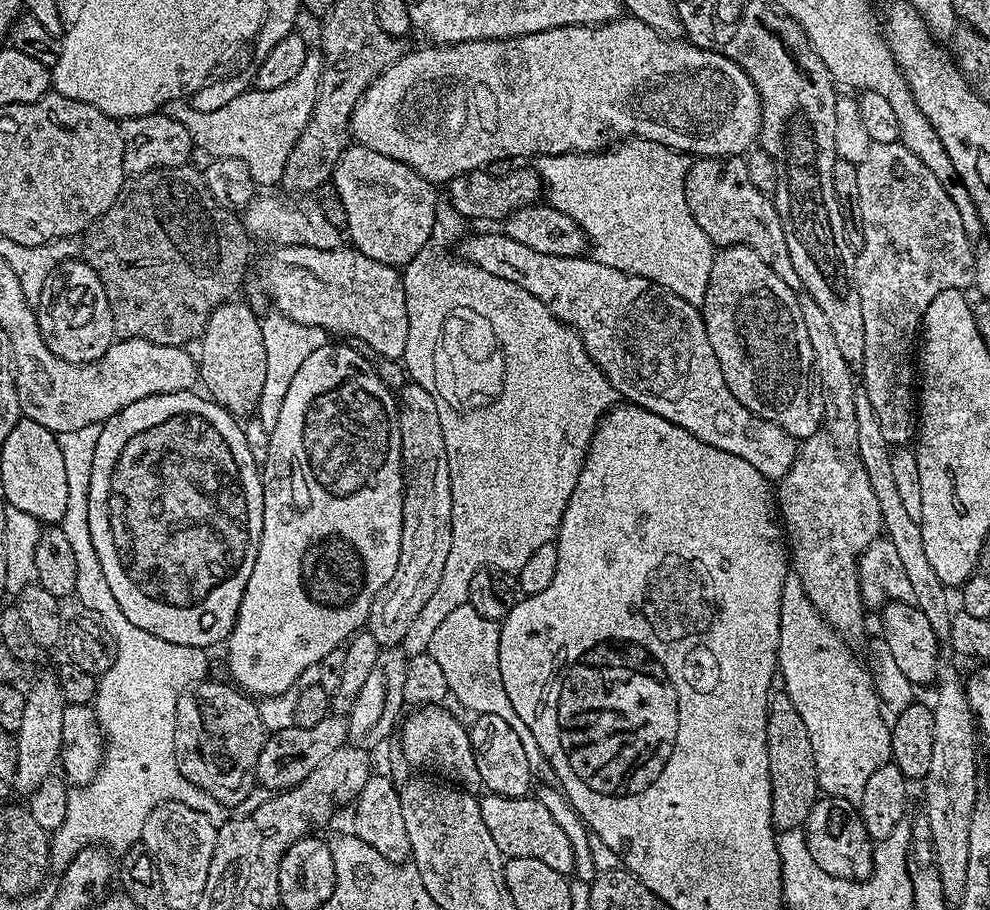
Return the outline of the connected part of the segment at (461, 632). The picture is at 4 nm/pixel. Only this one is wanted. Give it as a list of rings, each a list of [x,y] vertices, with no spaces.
[[[463,604],[458,606],[434,630],[434,638],[430,638],[427,653],[432,655],[446,678],[446,686],[451,699],[456,699],[472,714],[485,716],[494,710],[492,696],[498,697],[498,711],[505,722],[510,722],[517,730],[523,729],[522,718],[514,710],[510,698],[502,691],[502,670],[498,666],[498,642],[500,641],[500,624],[490,618],[482,618],[474,606]]]

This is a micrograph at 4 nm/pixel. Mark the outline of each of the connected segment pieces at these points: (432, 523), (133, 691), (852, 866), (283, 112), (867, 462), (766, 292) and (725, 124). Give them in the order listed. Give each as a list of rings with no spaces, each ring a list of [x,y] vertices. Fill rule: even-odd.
[[[407,382],[396,396],[398,410],[398,430],[402,430],[402,458],[404,459],[404,505],[402,506],[402,538],[398,566],[394,574],[388,577],[386,586],[374,598],[366,630],[380,644],[381,649],[403,645],[406,630],[410,630],[414,618],[422,611],[422,606],[430,602],[438,582],[442,582],[442,569],[446,567],[446,558],[450,554],[451,534],[451,494],[450,466],[447,462],[446,441],[442,436],[442,420],[438,406],[422,386]]]
[[[99,424],[82,426],[79,430],[59,433],[58,439],[62,446],[62,462],[66,465],[66,514],[62,514],[59,527],[62,534],[74,549],[74,563],[78,565],[75,599],[80,599],[81,609],[101,616],[104,625],[116,643],[116,658],[110,670],[99,677],[94,699],[96,721],[101,733],[106,737],[103,745],[103,760],[96,776],[88,784],[76,786],[68,793],[66,802],[66,822],[57,832],[50,836],[50,860],[57,869],[63,870],[86,848],[103,846],[116,854],[123,854],[128,848],[141,843],[142,826],[146,826],[146,818],[150,818],[150,810],[166,802],[182,802],[190,806],[190,810],[198,810],[210,818],[214,825],[224,824],[230,818],[230,810],[222,802],[210,798],[206,790],[194,786],[182,774],[176,761],[174,746],[174,726],[176,725],[176,707],[180,693],[185,692],[193,684],[201,683],[208,672],[209,653],[203,648],[182,646],[178,642],[166,642],[154,634],[146,634],[146,630],[138,630],[126,614],[114,602],[114,594],[110,594],[110,585],[106,582],[106,574],[102,574],[102,562],[98,562],[98,554],[94,550],[94,538],[90,538],[90,474],[94,470],[94,450],[98,450]]]
[[[821,795],[814,802],[803,829],[810,846],[810,858],[814,858],[826,874],[834,874],[834,878],[843,880],[865,880],[871,876],[874,844],[869,840],[866,826],[853,804],[842,798]]]
[[[309,51],[306,66],[286,86],[274,90],[249,90],[238,98],[218,106],[218,110],[203,112],[183,100],[166,102],[164,115],[182,122],[190,130],[190,138],[197,149],[209,152],[208,156],[237,159],[249,167],[256,186],[279,185],[282,170],[286,170],[286,158],[298,142],[302,130],[310,122],[314,104],[318,98],[318,86],[324,69],[324,57],[319,51]]]
[[[863,390],[857,391],[854,398],[855,413],[857,414],[858,436],[854,447],[858,462],[866,470],[866,476],[870,478],[870,486],[874,486],[874,494],[878,497],[878,508],[882,510],[882,520],[884,527],[883,535],[894,544],[895,551],[903,563],[908,581],[914,590],[914,605],[922,614],[926,614],[926,619],[930,621],[930,626],[934,628],[934,634],[942,642],[948,642],[951,638],[953,609],[948,609],[949,589],[934,574],[934,566],[930,566],[926,555],[926,546],[922,546],[922,530],[920,521],[910,518],[906,514],[904,505],[898,494],[898,489],[894,483],[894,473],[890,466],[892,448],[886,442],[886,437],[882,435],[882,429],[878,427],[878,418],[874,418],[874,410],[870,410],[870,398],[866,398]]]
[[[720,248],[712,258],[702,315],[730,394],[797,441],[817,435],[824,422],[822,394],[797,293],[754,250]]]
[[[625,15],[623,18],[617,18],[609,22],[609,24],[582,24],[579,22],[564,22],[559,26],[546,26],[540,32],[534,34],[526,34],[525,36],[509,36],[507,40],[464,40],[461,44],[445,44],[441,43],[440,48],[420,48],[417,52],[409,51],[407,54],[395,60],[386,71],[384,71],[378,79],[373,82],[369,88],[364,91],[360,101],[354,106],[352,111],[352,123],[350,125],[350,136],[359,147],[369,148],[378,154],[386,154],[390,158],[394,158],[398,162],[402,162],[406,166],[414,169],[418,175],[433,186],[447,185],[449,180],[453,180],[455,176],[461,176],[464,172],[474,172],[483,169],[485,166],[492,166],[495,160],[512,160],[515,156],[532,156],[531,158],[539,158],[541,156],[561,156],[562,154],[570,154],[571,152],[599,152],[609,146],[615,145],[617,142],[623,142],[630,139],[649,140],[655,144],[661,144],[667,148],[672,148],[676,152],[691,154],[696,158],[723,158],[725,156],[743,157],[757,143],[760,134],[760,95],[754,90],[754,84],[750,82],[750,78],[737,66],[734,62],[730,62],[730,58],[726,58],[720,52],[714,52],[711,48],[699,48],[698,45],[691,42],[677,42],[667,40],[665,36],[659,36],[654,30],[650,30],[650,26],[646,26],[646,22],[638,22],[633,16]]]

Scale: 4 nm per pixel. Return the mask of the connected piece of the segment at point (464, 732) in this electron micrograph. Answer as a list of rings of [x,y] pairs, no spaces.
[[[430,705],[413,711],[402,724],[400,735],[404,758],[415,769],[426,768],[454,777],[453,783],[469,793],[479,793],[483,784],[478,766],[474,760],[471,733],[469,729],[441,705]]]

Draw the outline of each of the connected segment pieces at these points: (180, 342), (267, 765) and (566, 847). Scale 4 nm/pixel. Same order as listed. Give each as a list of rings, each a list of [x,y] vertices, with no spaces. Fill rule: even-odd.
[[[187,163],[177,168],[159,168],[125,179],[114,206],[110,206],[110,210],[106,210],[106,214],[102,214],[102,218],[95,220],[88,231],[83,233],[82,258],[96,271],[98,278],[102,278],[106,298],[110,302],[114,330],[121,340],[145,340],[175,348],[191,345],[191,340],[199,341],[203,337],[204,327],[213,310],[220,304],[229,303],[244,280],[244,271],[248,268],[248,242],[250,242],[250,235],[244,226],[244,221],[233,209],[223,208],[215,201],[210,190],[207,189],[203,171],[199,167],[197,169],[192,167],[191,163]]]
[[[329,714],[326,718],[322,718],[322,722],[318,722],[318,726],[291,727],[281,732],[273,732],[265,739],[262,754],[258,754],[256,783],[261,789],[273,788],[271,791],[276,794],[286,788],[298,786],[306,777],[314,774],[314,770],[318,770],[318,766],[322,766],[322,762],[326,762],[326,758],[334,754],[334,750],[344,747],[347,743],[347,715]]]
[[[487,793],[481,797],[480,808],[482,820],[504,857],[535,858],[563,876],[575,873],[573,846],[546,806],[536,797],[510,799],[508,796]]]

